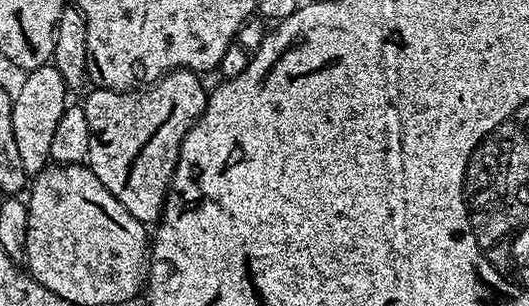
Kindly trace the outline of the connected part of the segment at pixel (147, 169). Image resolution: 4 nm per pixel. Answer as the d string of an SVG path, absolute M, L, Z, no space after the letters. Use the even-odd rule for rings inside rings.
M170 70L146 88L138 90L104 90L95 88L95 91L87 99L82 99L81 105L85 112L85 120L89 120L89 156L87 157L87 162L91 167L91 171L95 173L97 180L101 180L101 184L105 184L105 188L109 188L109 192L113 192L113 196L117 196L117 200L121 200L121 204L125 204L125 208L138 222L144 224L158 223L159 215L163 212L163 205L167 199L167 190L171 186L171 177L177 168L181 140L185 140L189 128L202 116L203 109L207 107L209 90L208 87L203 87L203 82L199 78L202 77L194 70Z

